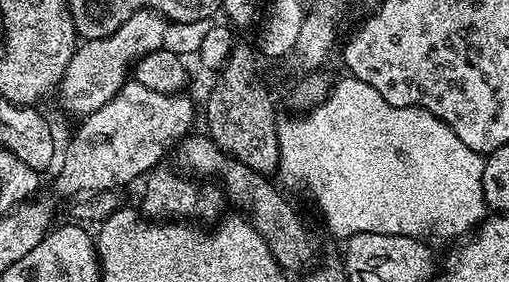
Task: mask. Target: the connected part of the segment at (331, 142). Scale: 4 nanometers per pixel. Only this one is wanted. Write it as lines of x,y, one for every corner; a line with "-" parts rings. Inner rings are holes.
348,74
345,80
337,79
333,83
326,102
312,112
291,118
293,120
281,119
278,124
278,176
284,179
285,189
301,184
316,199
316,208
324,215
324,224
334,235
341,232
348,236
357,232
395,232
424,238
427,232
433,232
436,236
463,237
485,219
486,205
482,194
485,157
470,150
446,122
425,108
390,106
374,86
366,86
366,82

